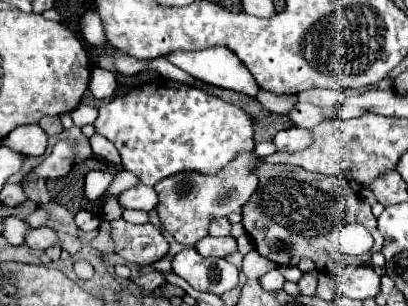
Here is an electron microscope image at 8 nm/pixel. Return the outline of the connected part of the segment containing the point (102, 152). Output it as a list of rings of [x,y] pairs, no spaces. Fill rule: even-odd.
[[[94,134],[90,138],[90,144],[92,144],[92,152],[96,158],[104,158],[112,166],[120,166],[120,154],[116,152],[116,146],[110,144],[110,140],[104,140],[100,134]]]

